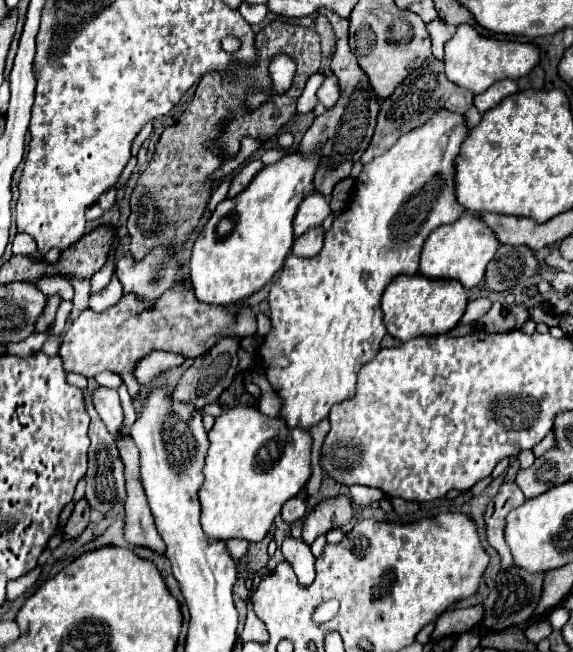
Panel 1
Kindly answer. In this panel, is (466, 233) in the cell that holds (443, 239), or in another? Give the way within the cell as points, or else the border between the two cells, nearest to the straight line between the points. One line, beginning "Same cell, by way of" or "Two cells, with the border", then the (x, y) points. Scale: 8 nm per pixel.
Same cell, by way of (455, 236)

